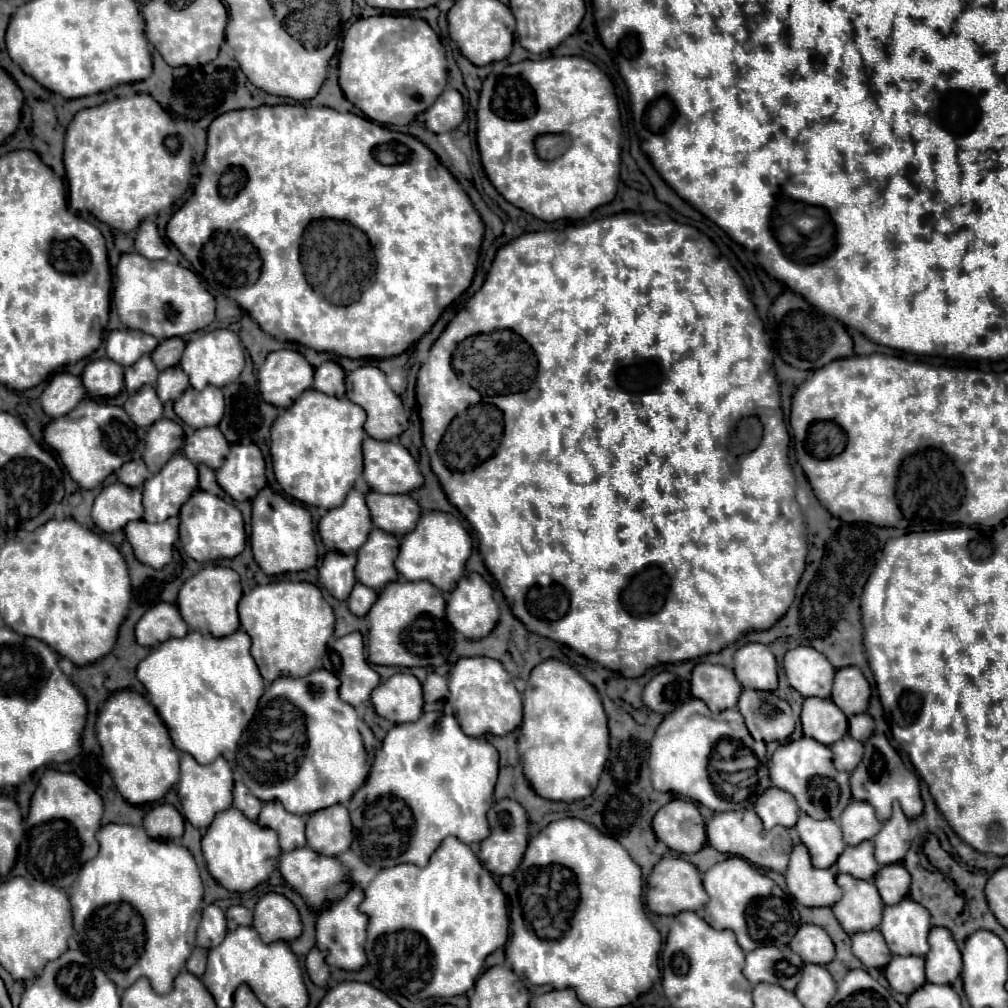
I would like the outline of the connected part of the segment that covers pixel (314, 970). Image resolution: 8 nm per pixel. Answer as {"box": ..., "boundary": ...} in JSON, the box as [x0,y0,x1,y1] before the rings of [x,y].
{"box":[306,948,328,986],"boundary":[[[312,948],[306,956],[306,972],[310,976],[310,980],[316,986],[326,986],[328,984],[328,966],[324,962],[324,954],[320,954],[320,950]]]}

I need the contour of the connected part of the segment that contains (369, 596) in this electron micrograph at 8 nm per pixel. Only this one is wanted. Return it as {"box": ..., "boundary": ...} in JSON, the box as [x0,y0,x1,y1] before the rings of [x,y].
{"box":[348,582,378,616],"boundary":[[[356,582],[354,590],[352,590],[350,598],[348,598],[350,612],[356,614],[356,616],[366,616],[368,610],[370,610],[370,606],[372,606],[372,602],[376,602],[376,596],[378,596],[376,590],[372,590],[372,588]]]}

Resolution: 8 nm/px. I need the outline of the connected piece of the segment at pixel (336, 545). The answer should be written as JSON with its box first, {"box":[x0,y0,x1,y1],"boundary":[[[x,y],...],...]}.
{"box":[318,490,372,554],"boundary":[[[350,490],[344,504],[328,510],[318,522],[318,534],[324,546],[346,554],[356,552],[364,544],[370,528],[372,520],[364,506],[364,494],[358,490]]]}

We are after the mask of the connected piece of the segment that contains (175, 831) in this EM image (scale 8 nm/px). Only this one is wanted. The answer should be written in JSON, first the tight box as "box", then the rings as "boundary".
{"box":[144,804,184,840],"boundary":[[[158,804],[146,814],[144,828],[150,838],[174,840],[184,834],[184,818],[172,804]]]}

